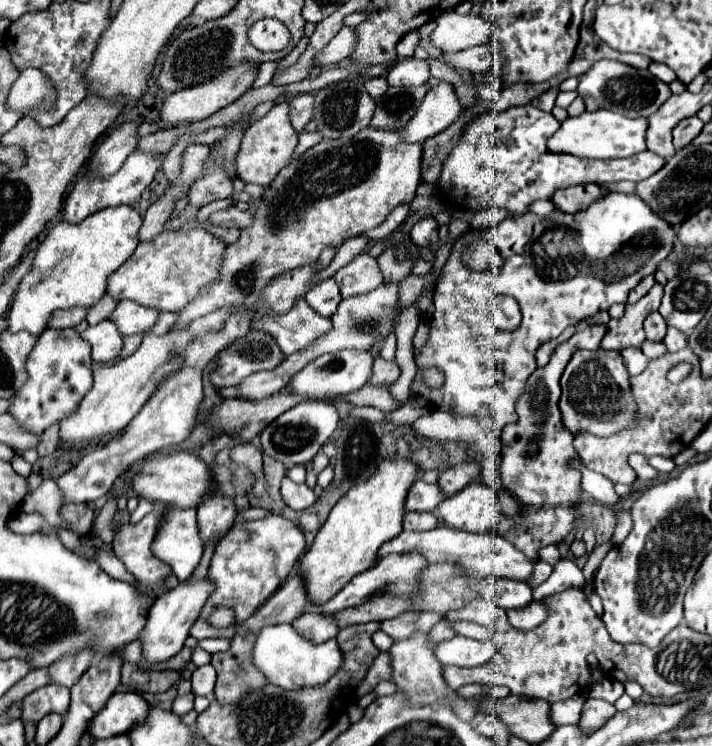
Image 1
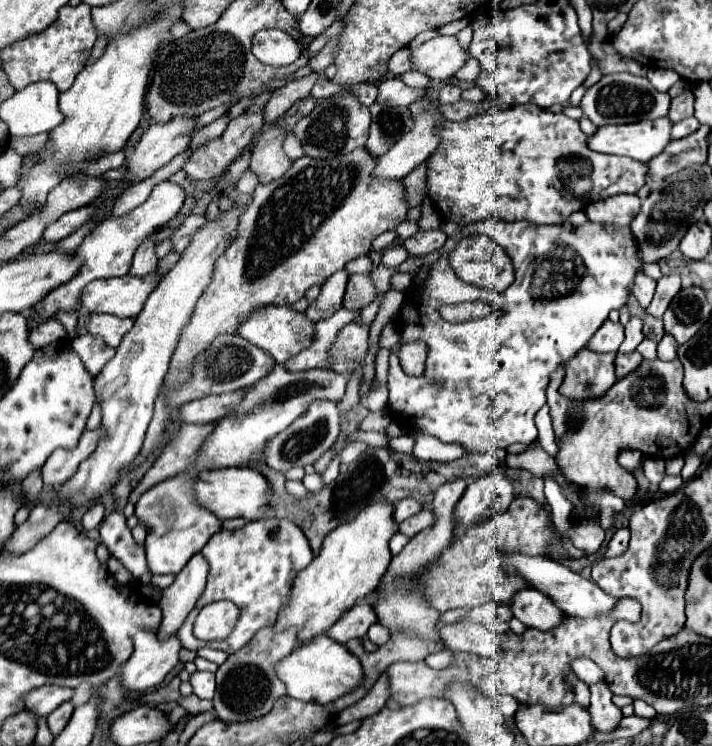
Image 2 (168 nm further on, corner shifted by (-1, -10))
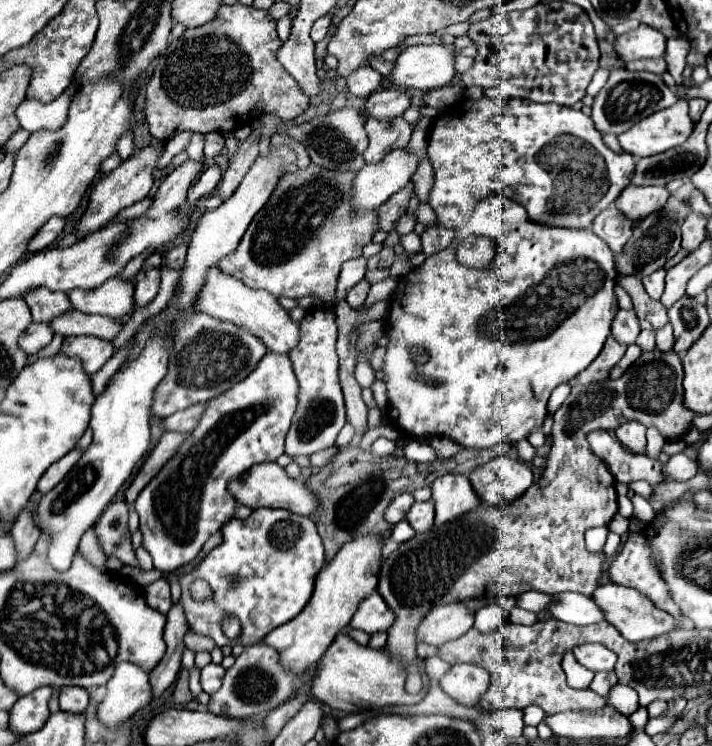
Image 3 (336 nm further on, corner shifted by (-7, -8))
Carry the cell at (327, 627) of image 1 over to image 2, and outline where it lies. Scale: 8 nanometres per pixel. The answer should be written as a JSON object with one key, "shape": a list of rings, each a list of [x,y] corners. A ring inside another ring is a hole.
{"shape":[[[361,600],[351,610],[347,610],[325,634],[335,642],[345,644],[349,638],[363,638],[369,626],[375,622],[377,622],[377,616],[373,608],[365,600]]]}

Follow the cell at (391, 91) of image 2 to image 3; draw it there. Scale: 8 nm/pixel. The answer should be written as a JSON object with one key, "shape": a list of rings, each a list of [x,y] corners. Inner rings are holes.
{"shape":[[[393,86],[381,88],[367,98],[363,116],[371,116],[375,120],[389,120],[389,118],[401,116],[409,108],[409,104],[411,104],[411,100],[405,92],[401,92]]]}

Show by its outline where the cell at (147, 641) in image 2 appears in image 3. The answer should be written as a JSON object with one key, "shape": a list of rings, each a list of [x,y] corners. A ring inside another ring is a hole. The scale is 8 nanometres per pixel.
{"shape":[[[121,662],[107,682],[107,698],[99,704],[97,718],[105,728],[115,730],[149,702],[149,672],[131,662]]]}

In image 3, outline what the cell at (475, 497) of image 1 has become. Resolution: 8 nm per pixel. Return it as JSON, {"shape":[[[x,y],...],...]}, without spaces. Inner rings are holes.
{"shape":[[[499,454],[475,468],[469,480],[483,504],[509,504],[533,484],[533,470],[509,454]]]}

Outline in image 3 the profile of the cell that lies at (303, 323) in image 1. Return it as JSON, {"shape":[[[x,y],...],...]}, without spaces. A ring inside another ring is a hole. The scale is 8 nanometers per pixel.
{"shape":[[[211,268],[211,272],[207,272],[207,280],[203,282],[199,298],[195,300],[195,308],[217,320],[227,320],[245,328],[247,332],[263,340],[263,344],[273,352],[287,354],[299,342],[299,326],[289,318],[287,310],[279,306],[275,296],[271,296],[265,290],[247,288],[241,280],[227,276],[219,268]]]}

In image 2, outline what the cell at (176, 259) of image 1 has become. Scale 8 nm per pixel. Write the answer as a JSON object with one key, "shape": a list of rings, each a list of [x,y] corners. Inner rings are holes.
{"shape":[[[155,268],[155,272],[147,274],[145,278],[127,274],[121,278],[91,282],[89,286],[85,286],[85,292],[81,296],[83,310],[91,314],[105,312],[115,316],[137,318],[137,314],[143,310],[145,298],[157,288],[159,280],[161,276]]]}

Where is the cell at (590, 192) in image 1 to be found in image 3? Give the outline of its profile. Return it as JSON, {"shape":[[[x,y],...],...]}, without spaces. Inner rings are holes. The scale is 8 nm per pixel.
{"shape":[[[627,186],[615,206],[629,220],[643,220],[651,212],[657,212],[667,204],[671,192],[665,186]]]}

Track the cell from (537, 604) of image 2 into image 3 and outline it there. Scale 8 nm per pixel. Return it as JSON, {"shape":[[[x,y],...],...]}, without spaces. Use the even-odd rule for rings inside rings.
{"shape":[[[561,592],[555,596],[555,602],[551,604],[551,614],[555,620],[567,622],[567,624],[597,624],[603,622],[603,610],[585,594],[577,592]]]}

